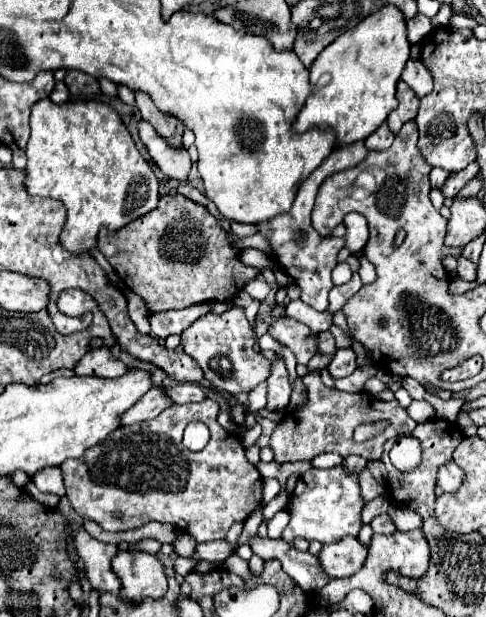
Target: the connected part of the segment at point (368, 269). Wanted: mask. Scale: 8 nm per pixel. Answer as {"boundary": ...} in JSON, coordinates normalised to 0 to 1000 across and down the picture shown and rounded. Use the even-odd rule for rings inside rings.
{"boundary":[[[741,417],[741,426],[745,426],[745,433],[741,433],[741,452],[745,452],[745,459],[753,462],[753,459],[765,459],[770,452],[774,452],[774,439],[770,439],[770,429],[753,420],[753,417]]]}

